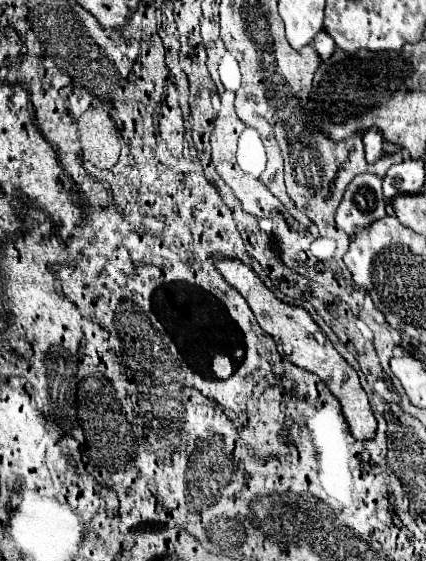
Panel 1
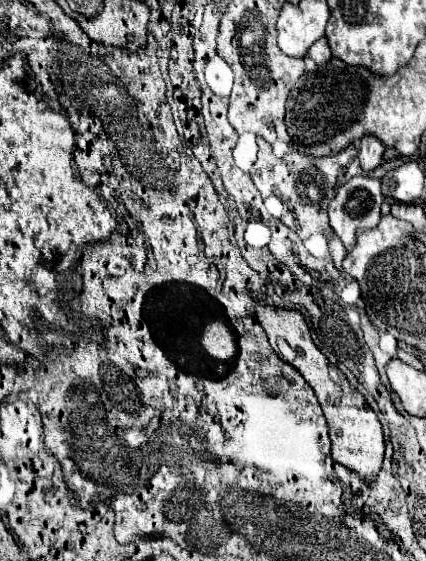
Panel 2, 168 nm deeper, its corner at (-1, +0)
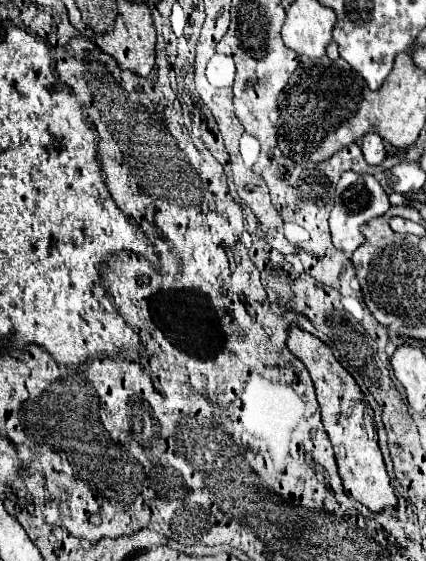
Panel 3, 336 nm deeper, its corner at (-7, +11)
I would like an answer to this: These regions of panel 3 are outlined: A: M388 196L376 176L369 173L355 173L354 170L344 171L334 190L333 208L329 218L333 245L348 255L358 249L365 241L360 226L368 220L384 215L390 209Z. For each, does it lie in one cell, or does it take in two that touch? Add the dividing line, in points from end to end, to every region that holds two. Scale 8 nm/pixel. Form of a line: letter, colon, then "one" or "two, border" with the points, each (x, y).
A: one

